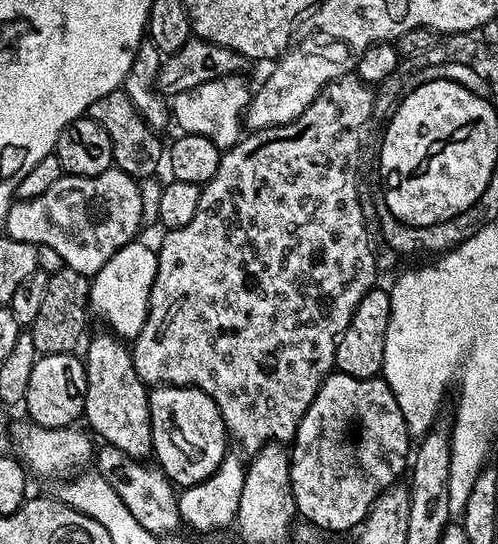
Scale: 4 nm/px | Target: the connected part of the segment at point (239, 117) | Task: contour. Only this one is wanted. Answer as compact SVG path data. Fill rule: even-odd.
M234 74L209 84L201 84L189 92L181 92L173 98L173 122L182 133L205 136L217 144L220 152L231 149L239 143L245 130L247 105L251 103L252 87L247 87L246 77Z

